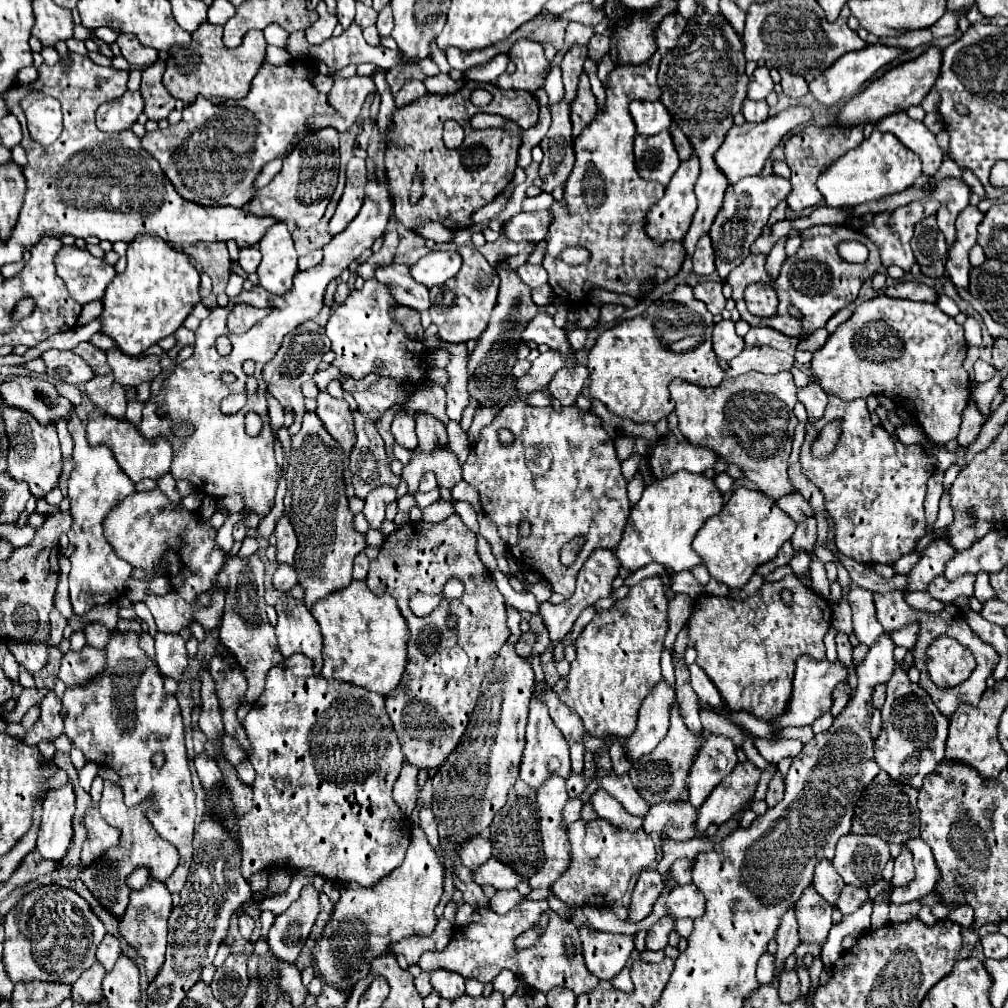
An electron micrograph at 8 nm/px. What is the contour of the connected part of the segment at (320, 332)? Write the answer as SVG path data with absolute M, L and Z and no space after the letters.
M306 321L300 327L296 327L292 333L284 337L282 347L274 355L270 363L264 365L262 369L262 379L268 385L268 391L280 401L282 407L292 407L296 409L298 415L304 413L304 395L300 385L304 381L310 381L318 369L318 363L322 361L322 355L330 351L330 339L324 333L324 327L320 327L314 321Z

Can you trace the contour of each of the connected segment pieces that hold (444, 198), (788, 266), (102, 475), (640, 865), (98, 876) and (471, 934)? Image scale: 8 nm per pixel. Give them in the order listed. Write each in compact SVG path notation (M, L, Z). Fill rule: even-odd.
M476 81L466 83L466 87L454 95L424 95L414 103L394 111L392 135L388 137L386 149L386 177L394 201L394 213L406 229L414 229L428 219L440 221L448 227L468 227L470 215L494 201L494 197L502 193L512 181L518 147L522 143L520 135L506 135L502 129L474 131L470 127L470 117L478 111L504 115L506 119L516 121L522 129L534 127L538 121L538 101L534 93L520 89L500 89L498 85ZM478 87L492 93L490 105L476 107L470 103L470 93ZM446 119L458 121L466 131L462 145L452 149L452 153L446 153L446 145L442 143L442 123ZM416 175L422 177L422 197L412 205L410 189Z
M816 225L816 227L800 231L798 235L802 239L800 251L784 261L778 281L772 283L774 291L778 293L778 301L780 301L778 313L774 317L756 317L748 311L748 307L744 303L744 289L750 283L762 283L762 281L770 283L770 279L762 277L762 275L766 275L764 257L746 257L746 261L742 261L742 265L738 265L738 269L734 269L734 273L726 281L732 287L732 299L736 301L736 309L740 311L740 317L744 321L748 321L750 325L766 325L766 327L778 329L780 333L784 333L788 337L802 337L804 333L800 333L800 327L804 327L808 333L818 327L824 327L826 321L836 311L848 307L858 297L858 289L862 287L862 283L880 269L878 249L872 245L872 241L864 233L860 233L848 225ZM850 239L856 239L868 247L870 257L866 263L848 263L846 259L842 259L838 255L838 245L842 241L850 241ZM788 303L796 305L802 311L802 315L804 315L802 321L788 315Z
M74 411L74 417L70 417L68 421L68 431L74 439L74 471L68 479L68 497L70 497L70 515L72 515L72 529L68 531L68 539L70 539L70 545L76 547L76 551L72 553L70 561L72 561L72 571L70 571L70 601L72 603L73 611L78 616L83 616L92 609L92 601L114 601L118 599L122 593L124 593L124 587L126 587L126 581L132 573L132 565L128 561L122 561L116 553L114 553L114 547L106 541L104 537L104 519L106 515L110 513L110 507L118 505L124 497L132 495L136 491L134 483L122 473L122 469L118 469L118 463L114 461L114 455L112 451L106 447L106 445L96 445L92 447L88 441L86 441L86 427L84 423L78 419L76 411Z
M606 819L576 821L568 827L570 841L570 865L566 873L552 885L558 899L572 905L596 905L610 907L612 901L620 901L626 893L628 881L634 873L648 869L656 861L656 851L650 835L644 829L622 831L614 829Z
M104 781L104 791L102 791L102 799L98 803L98 809L106 823L110 823L122 831L122 841L116 849L110 849L106 853L106 857L104 857L106 861L98 861L98 865L84 869L80 873L80 879L94 893L94 897L120 919L128 905L128 895L130 895L130 889L126 887L126 875L130 875L138 865L146 865L146 867L150 867L150 873L154 879L166 881L170 877L170 873L176 869L180 857L178 857L178 849L174 845L170 845L166 839L158 837L156 829L150 825L150 821L146 817L146 809L142 809L142 805L128 809L128 805L122 801L122 789L118 785Z
M520 901L522 903L522 911L512 909L506 915L498 915L488 907L479 908L474 911L474 921L456 931L454 937L450 939L448 947L442 951L426 951L422 953L418 965L422 971L434 971L434 969L448 969L448 971L456 971L462 977L476 977L482 983L492 981L500 969L510 969L514 971L518 977L522 977L530 989L534 991L550 991L552 987L566 987L570 991L574 991L576 995L588 993L592 989L598 987L598 979L592 977L592 973L586 973L586 965L582 961L582 945L580 945L580 937L578 937L578 929L570 919L562 919L558 913L554 913L548 903L542 901ZM540 913L548 913L550 915L550 923L546 927L546 931L542 933L542 937L528 949L514 949L514 937L518 937L522 931L526 931L528 927L532 927ZM570 935L576 947L576 955L572 959L568 959L564 955L564 937Z

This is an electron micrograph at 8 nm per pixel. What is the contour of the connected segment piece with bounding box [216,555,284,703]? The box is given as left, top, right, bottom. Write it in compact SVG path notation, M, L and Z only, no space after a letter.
M250 555L246 559L242 557L230 557L222 571L218 573L216 585L224 589L226 593L226 605L224 605L224 615L222 615L222 625L220 625L220 641L232 649L236 655L238 663L246 669L248 677L248 691L246 691L246 701L254 703L265 689L266 671L280 661L284 661L274 625L266 617L266 601L264 601L264 563L260 561L258 555Z

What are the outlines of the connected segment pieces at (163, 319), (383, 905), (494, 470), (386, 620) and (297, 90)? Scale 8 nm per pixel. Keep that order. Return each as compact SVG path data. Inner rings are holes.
M152 233L138 235L128 245L128 267L106 287L102 333L114 339L124 355L138 357L162 337L172 335L200 303L200 273L188 255L174 251Z
M414 827L406 859L398 869L368 889L360 885L344 885L340 899L334 905L332 919L324 927L322 939L312 949L312 959L326 985L334 985L344 977L350 977L354 985L368 975L372 959L388 953L390 943L408 935L430 935L438 921L434 909L442 897L442 881L444 865L440 863L438 853L430 847L422 829Z
M512 397L510 411L502 411L490 425L480 431L480 441L470 449L470 455L462 465L462 479L474 489L478 489L482 511L488 519L496 523L498 533L512 551L512 555L520 563L528 565L532 571L540 573L546 581L550 581L554 593L560 593L566 599L572 597L576 575L588 555L596 547L614 549L618 545L626 515L630 511L626 479L620 471L614 441L608 437L606 429L602 429L602 419L594 411L582 411L576 405L560 409L554 409L552 405L530 407L518 397ZM500 427L508 427L514 433L512 445L500 445L496 435ZM522 519L528 519L532 525L530 537L520 537L516 531ZM578 535L584 535L586 541L592 541L592 545L582 545L574 565L562 565L560 549Z
M352 581L346 589L316 601L312 615L324 637L322 677L354 683L380 695L388 695L400 683L408 661L406 639L410 633L394 597L378 597L364 581Z
M294 59L292 65L262 65L258 75L254 77L250 91L240 101L224 101L222 105L214 105L212 101L204 97L196 97L194 103L186 105L182 109L182 121L176 125L168 125L166 129L158 129L152 133L146 133L140 143L142 147L154 157L160 159L164 175L172 181L174 189L186 199L200 203L204 207L210 205L232 205L232 207L244 207L252 199L252 181L258 175L258 171L278 157L288 157L292 153L294 137L308 137L310 127L306 125L310 115L334 115L336 109L328 105L328 95L320 93L316 85L310 79L312 63L308 61L308 67L302 59Z

